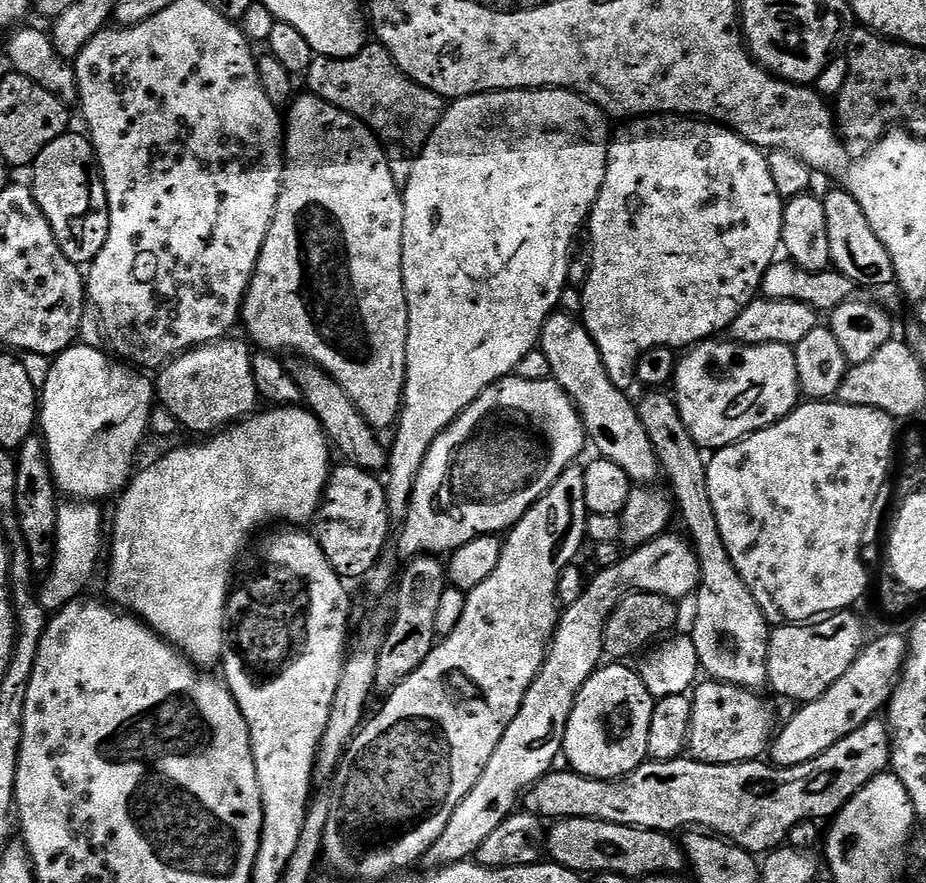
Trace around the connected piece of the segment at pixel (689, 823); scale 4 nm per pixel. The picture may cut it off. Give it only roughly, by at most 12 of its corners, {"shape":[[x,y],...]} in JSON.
{"shape":[[873,718],[812,760],[553,770],[522,808],[781,847],[889,771]]}

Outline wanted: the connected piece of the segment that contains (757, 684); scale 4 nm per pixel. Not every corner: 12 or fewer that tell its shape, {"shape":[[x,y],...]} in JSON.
{"shape":[[673,397],[636,414],[700,560],[703,675],[768,682],[770,625],[732,565]]}

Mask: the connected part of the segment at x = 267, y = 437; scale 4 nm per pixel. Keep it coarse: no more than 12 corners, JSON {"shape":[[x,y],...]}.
{"shape":[[272,406],[118,496],[107,599],[221,663],[252,531],[309,523],[330,441]]}

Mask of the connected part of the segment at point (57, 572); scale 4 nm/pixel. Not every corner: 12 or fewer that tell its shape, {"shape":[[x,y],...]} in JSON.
{"shape":[[68,502],[56,513],[44,611],[77,599],[100,560],[101,505]]}

